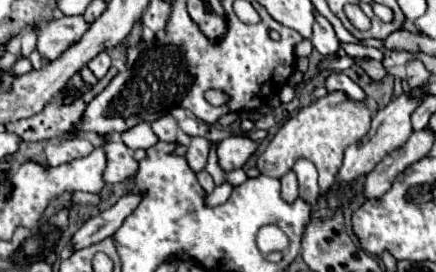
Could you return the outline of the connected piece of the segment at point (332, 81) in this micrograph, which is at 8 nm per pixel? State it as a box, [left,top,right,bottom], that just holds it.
[326,73,366,103]

